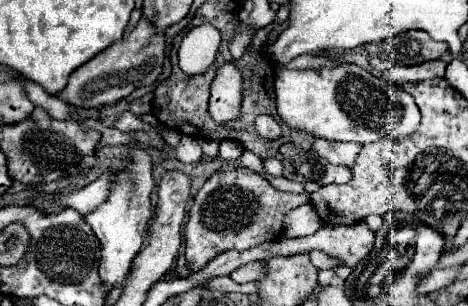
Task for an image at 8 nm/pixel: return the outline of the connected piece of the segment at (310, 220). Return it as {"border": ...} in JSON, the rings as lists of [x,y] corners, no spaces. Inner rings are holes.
{"border":[[[302,205],[290,209],[284,215],[284,237],[306,237],[320,229],[320,221],[316,221],[316,209],[312,205]]]}

